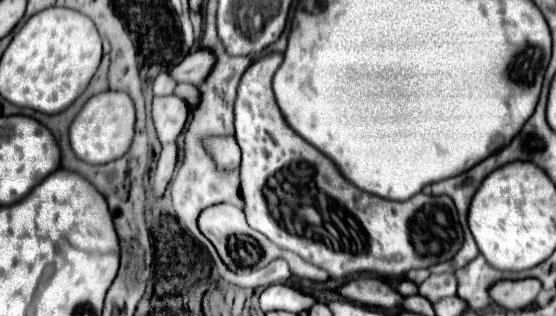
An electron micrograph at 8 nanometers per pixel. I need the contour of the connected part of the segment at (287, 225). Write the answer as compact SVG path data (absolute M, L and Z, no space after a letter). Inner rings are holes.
M270 54L258 60L248 68L238 86L236 140L242 150L240 178L242 196L246 200L244 212L248 224L264 236L268 236L270 240L276 240L276 244L282 244L284 248L296 252L302 260L324 268L332 278L338 280L358 272L392 276L414 268L430 268L438 262L450 260L464 242L462 226L458 222L458 212L452 198L428 196L420 192L406 202L392 202L366 194L364 190L348 182L326 154L316 150L292 128L288 128L288 122L284 120L272 90L272 76L280 68L282 60L282 54Z

